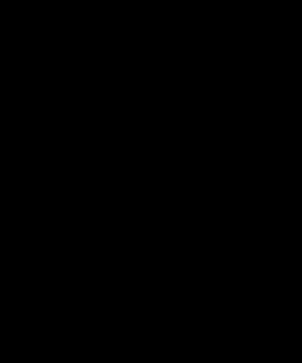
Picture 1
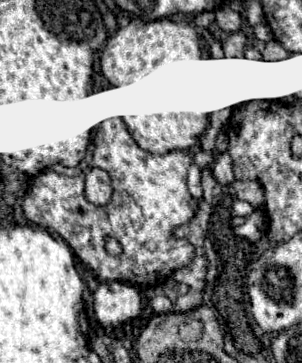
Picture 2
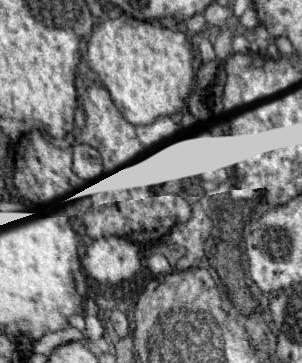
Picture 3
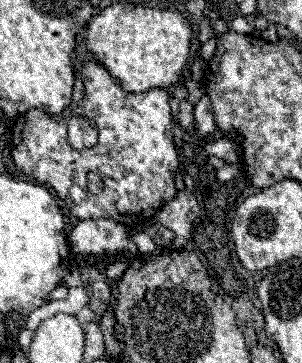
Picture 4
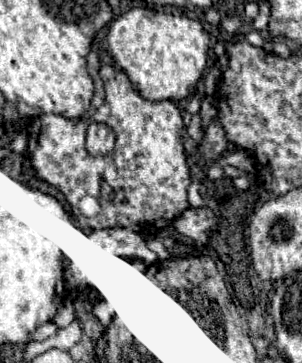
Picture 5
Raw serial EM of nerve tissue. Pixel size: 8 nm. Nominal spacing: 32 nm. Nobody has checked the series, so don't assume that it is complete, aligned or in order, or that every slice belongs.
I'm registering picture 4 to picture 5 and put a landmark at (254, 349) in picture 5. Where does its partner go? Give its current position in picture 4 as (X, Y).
(242, 336)

